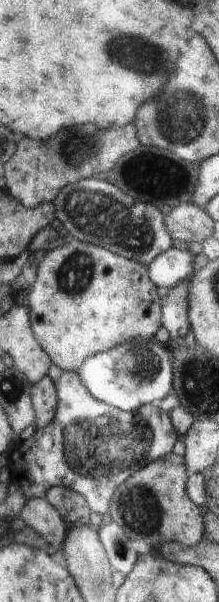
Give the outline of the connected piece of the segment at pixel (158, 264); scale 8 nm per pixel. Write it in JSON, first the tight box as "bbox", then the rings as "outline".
{"bbox":[147,247,196,291],"outline":[[[187,247],[183,250],[170,248],[147,267],[150,280],[157,288],[162,287],[164,291],[170,290],[193,276],[196,270],[194,260],[196,260],[196,255],[191,253]]]}

